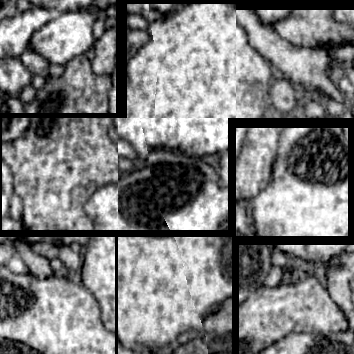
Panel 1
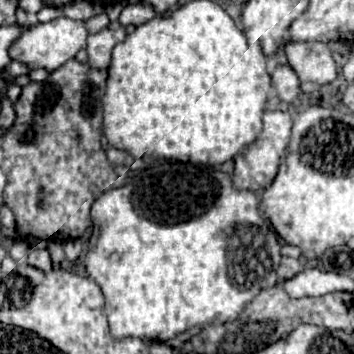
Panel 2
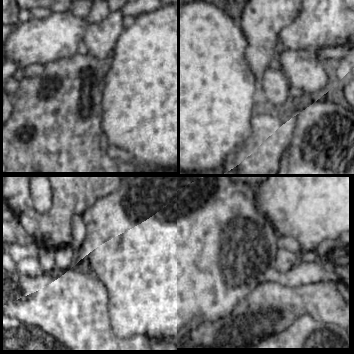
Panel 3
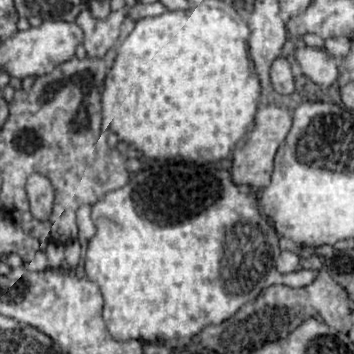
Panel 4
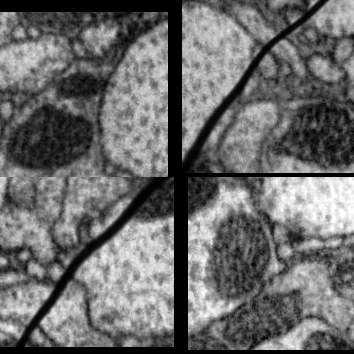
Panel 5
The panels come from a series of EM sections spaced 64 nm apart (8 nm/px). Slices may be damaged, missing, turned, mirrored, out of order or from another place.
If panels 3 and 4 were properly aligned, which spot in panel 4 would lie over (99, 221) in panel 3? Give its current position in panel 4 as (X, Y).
(108, 215)

